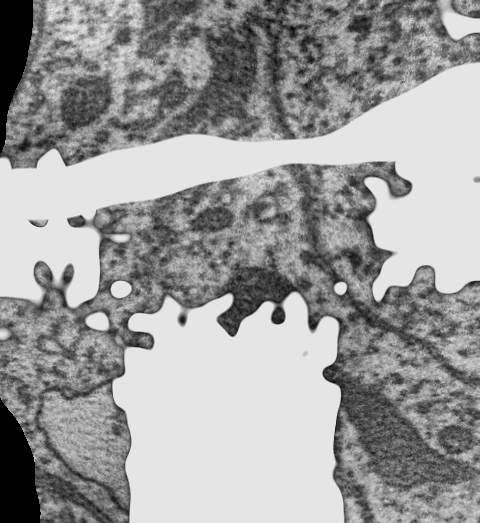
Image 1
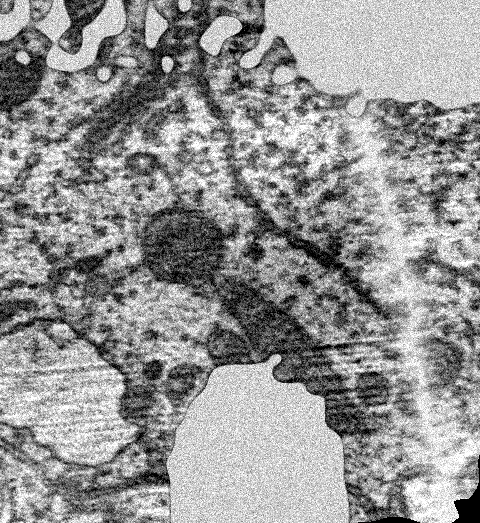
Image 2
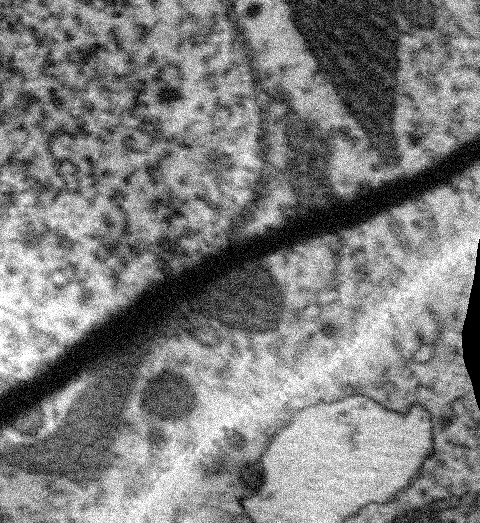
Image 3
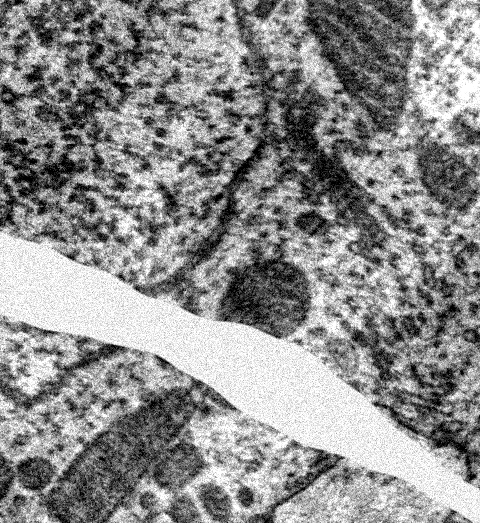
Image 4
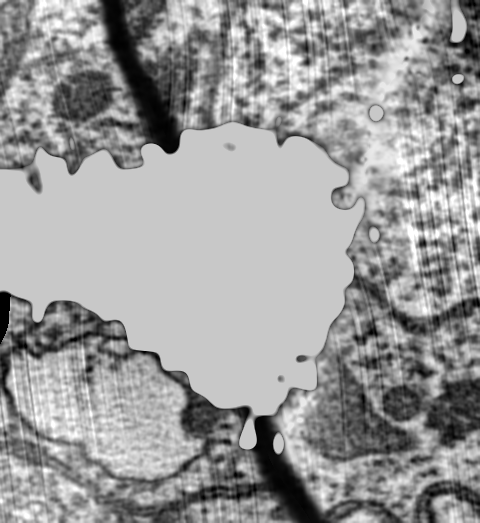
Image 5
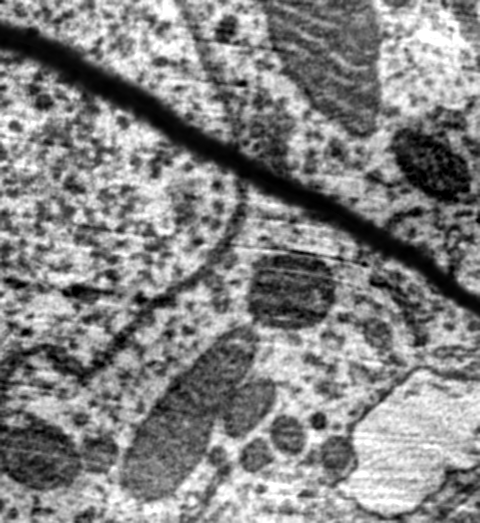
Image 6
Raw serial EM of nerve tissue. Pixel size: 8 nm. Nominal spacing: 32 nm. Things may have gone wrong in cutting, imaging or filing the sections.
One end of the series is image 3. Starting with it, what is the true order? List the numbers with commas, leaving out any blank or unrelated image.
3, 1, 5, 2, 4, 6

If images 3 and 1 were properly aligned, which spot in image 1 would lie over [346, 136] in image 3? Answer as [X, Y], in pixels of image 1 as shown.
[192, 32]

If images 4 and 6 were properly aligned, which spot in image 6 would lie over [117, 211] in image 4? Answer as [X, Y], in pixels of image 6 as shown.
[129, 230]

